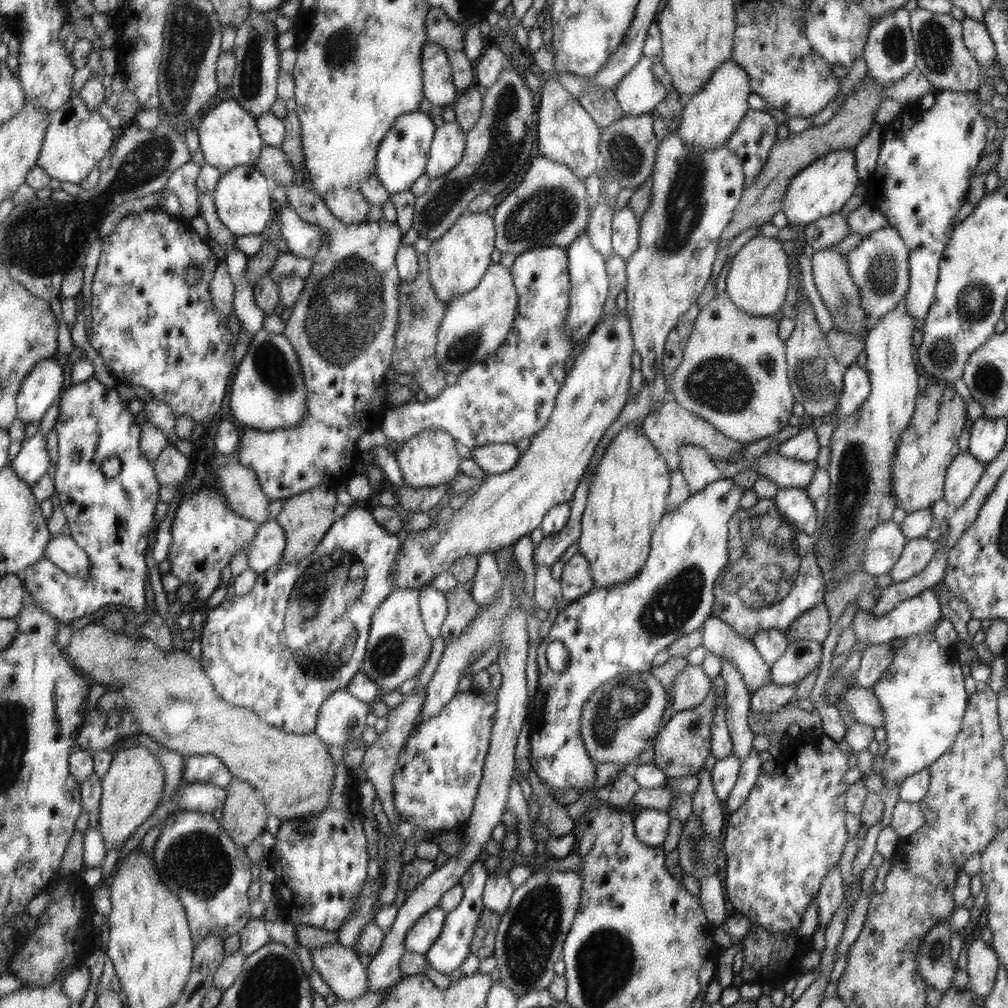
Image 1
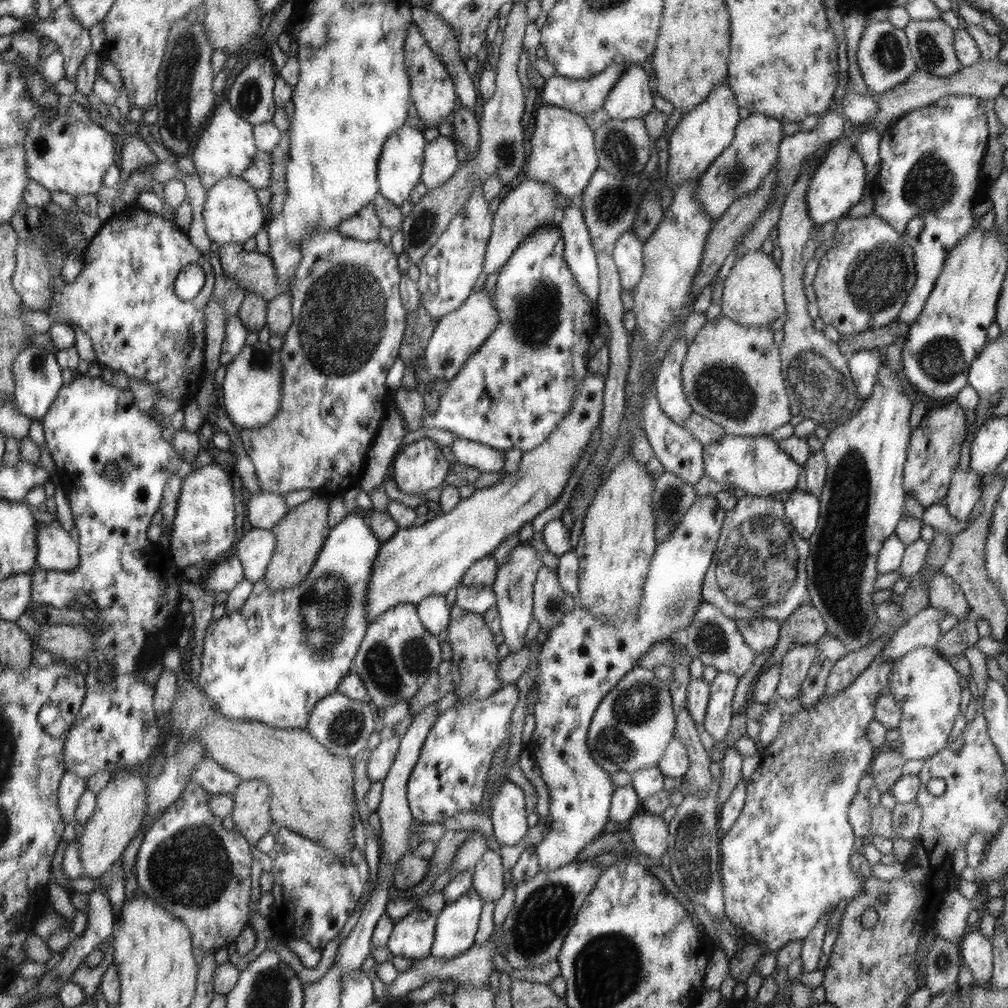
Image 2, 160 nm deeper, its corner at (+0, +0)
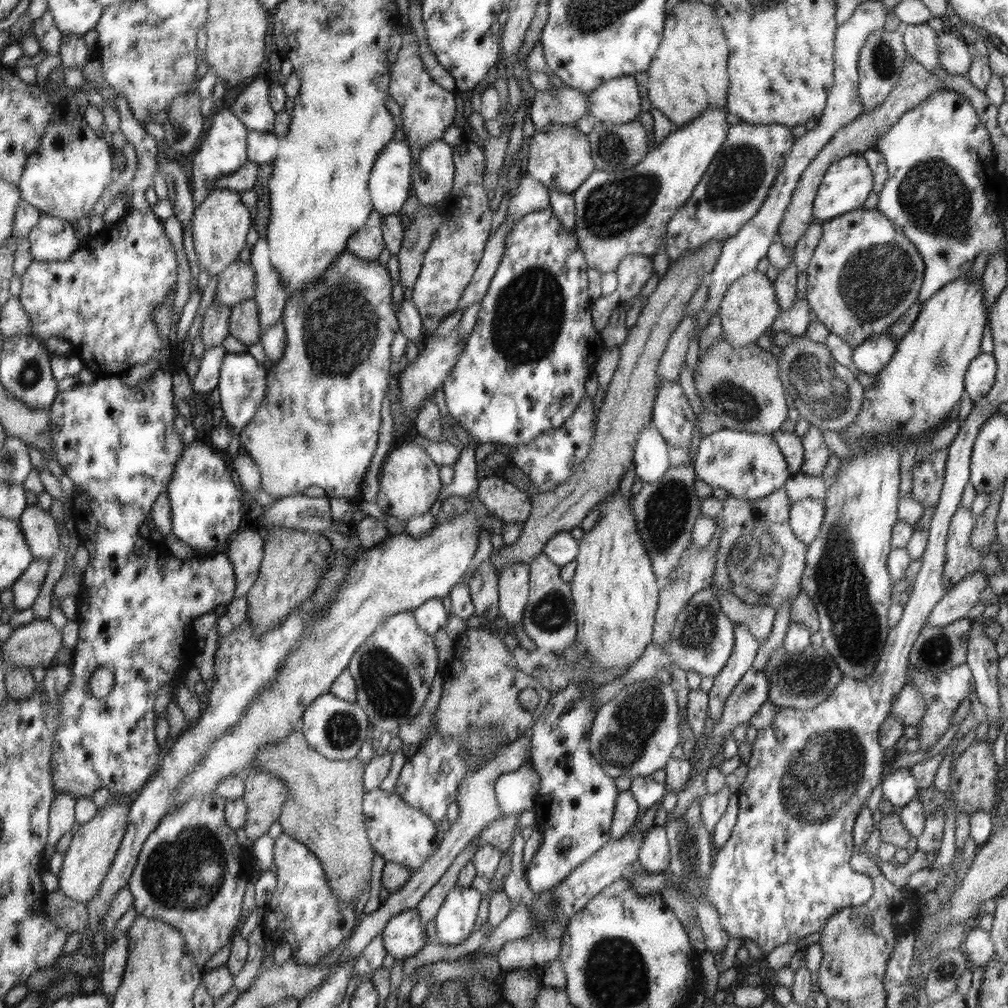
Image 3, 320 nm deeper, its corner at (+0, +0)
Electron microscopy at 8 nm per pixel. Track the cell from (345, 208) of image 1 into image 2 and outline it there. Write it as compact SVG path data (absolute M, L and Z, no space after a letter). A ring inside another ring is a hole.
M374 203L367 204L357 215L343 220L337 230L346 237L356 240L376 240L380 234L381 220L378 218Z

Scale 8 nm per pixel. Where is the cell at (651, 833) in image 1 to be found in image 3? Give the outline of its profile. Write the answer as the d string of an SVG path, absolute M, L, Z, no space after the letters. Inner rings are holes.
M654 825L646 832L641 846L640 866L651 874L664 873L669 870L672 849L669 847L668 830L663 825Z

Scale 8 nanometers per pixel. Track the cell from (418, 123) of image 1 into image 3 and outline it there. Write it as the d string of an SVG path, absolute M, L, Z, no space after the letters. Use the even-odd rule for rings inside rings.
M390 141L390 148L382 153L374 176L369 176L370 192L374 192L373 210L383 217L397 214L402 204L408 200L410 180L410 146L408 141Z

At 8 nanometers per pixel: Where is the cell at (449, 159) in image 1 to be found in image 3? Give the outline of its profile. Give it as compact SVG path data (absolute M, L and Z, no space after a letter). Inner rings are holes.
M443 139L427 143L414 167L414 192L420 206L435 206L446 200L454 178L453 147Z

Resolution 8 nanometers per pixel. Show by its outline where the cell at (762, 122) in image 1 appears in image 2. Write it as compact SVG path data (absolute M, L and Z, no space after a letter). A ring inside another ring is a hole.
M754 114L741 120L733 142L701 175L702 188L698 190L697 200L701 201L701 207L709 213L709 218L719 219L735 200L752 194L763 185L768 174L776 167L784 138L782 123L773 117Z

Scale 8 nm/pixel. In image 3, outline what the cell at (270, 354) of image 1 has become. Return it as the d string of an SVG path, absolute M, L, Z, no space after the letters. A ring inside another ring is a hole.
M228 352L223 358L217 384L224 422L240 434L244 427L248 427L253 422L253 416L260 410L266 396L267 386L268 372L262 363L258 363L248 352Z

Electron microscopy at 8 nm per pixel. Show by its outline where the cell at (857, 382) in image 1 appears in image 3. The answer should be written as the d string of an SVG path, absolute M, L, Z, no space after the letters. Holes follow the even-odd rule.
M890 334L873 336L853 349L851 368L854 373L877 375L890 362L896 350L897 340Z

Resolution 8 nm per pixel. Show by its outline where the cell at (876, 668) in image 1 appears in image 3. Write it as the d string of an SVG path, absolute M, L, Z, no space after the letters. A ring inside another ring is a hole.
M980 571L964 577L952 589L947 590L944 597L934 606L925 626L943 627L966 618L980 599L986 585L987 576Z

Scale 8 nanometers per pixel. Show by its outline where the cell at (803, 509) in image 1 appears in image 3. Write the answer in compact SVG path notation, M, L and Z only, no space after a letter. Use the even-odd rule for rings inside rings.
M810 498L794 503L789 521L802 543L813 543L820 535L825 521L824 501Z

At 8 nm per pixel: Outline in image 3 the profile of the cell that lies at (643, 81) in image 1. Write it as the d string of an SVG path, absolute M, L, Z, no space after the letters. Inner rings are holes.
M634 76L602 83L587 98L588 113L599 123L627 124L637 121L643 111L640 90Z

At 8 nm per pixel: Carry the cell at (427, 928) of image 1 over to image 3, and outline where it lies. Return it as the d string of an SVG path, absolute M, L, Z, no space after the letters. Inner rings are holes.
M416 909L405 910L390 918L381 934L387 954L396 960L411 958L429 943L427 931Z

